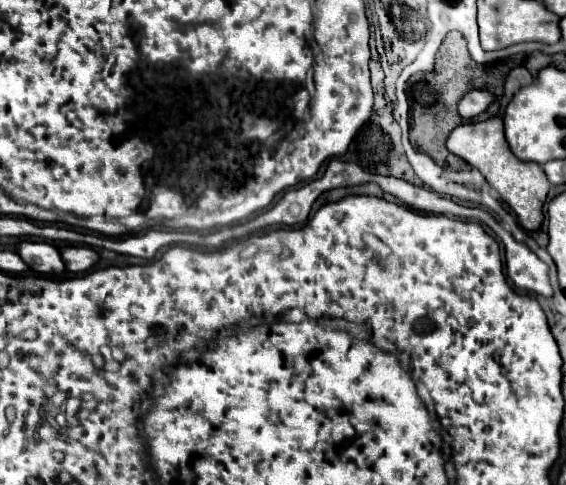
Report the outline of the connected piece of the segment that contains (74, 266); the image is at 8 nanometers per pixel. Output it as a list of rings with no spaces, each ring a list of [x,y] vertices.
[[[60,247],[60,257],[66,265],[68,271],[72,273],[82,273],[88,271],[96,261],[98,261],[98,253],[92,247]]]

